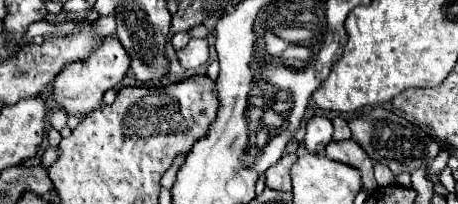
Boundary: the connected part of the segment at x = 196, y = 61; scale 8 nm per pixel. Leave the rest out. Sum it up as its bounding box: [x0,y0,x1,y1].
[178,39,208,69]

